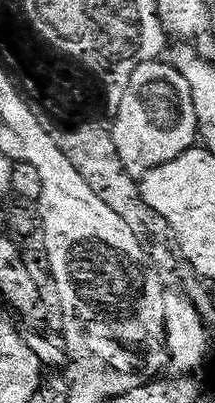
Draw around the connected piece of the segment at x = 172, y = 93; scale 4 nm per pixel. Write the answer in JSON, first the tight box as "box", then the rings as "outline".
{"box":[110,60,199,180],"outline":[[[167,60],[146,62],[133,72],[121,100],[121,108],[113,111],[115,126],[110,127],[111,139],[117,144],[121,164],[137,180],[169,160],[177,160],[192,149],[199,138],[197,112],[193,108],[193,92],[185,76]]]}

